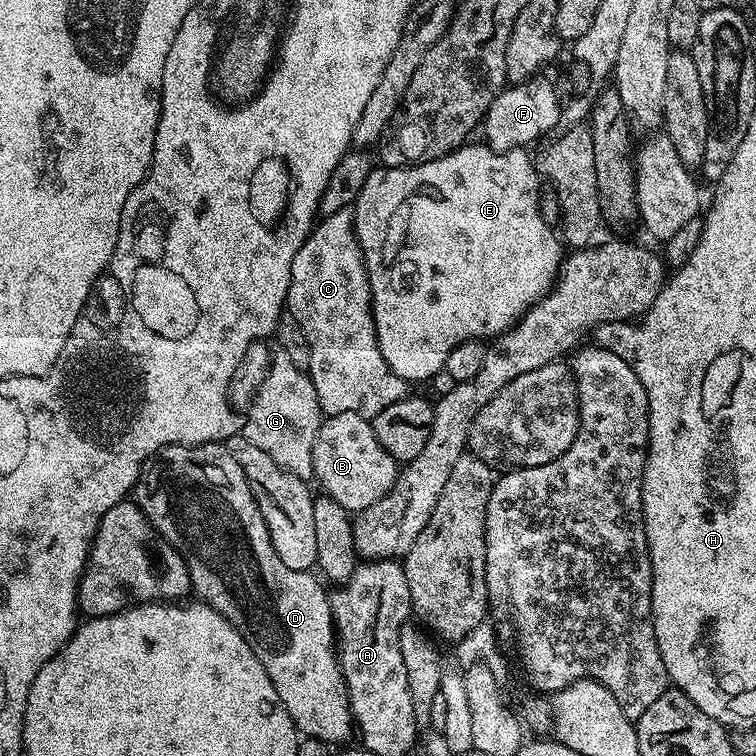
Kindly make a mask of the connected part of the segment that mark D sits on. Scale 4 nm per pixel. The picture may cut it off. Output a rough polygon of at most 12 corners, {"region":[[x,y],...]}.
{"region":[[227,443],[169,444],[134,503],[262,662],[297,733],[354,725],[332,601]]}

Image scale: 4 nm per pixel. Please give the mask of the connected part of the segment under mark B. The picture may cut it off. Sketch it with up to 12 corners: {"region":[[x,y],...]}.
{"region":[[369,417],[320,425],[312,451],[323,495],[355,514],[396,485],[398,461]]}

